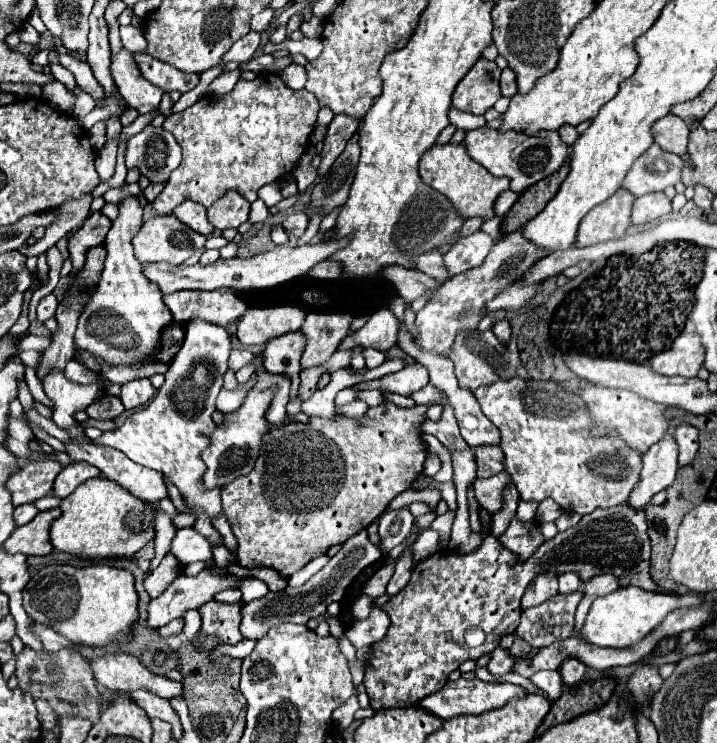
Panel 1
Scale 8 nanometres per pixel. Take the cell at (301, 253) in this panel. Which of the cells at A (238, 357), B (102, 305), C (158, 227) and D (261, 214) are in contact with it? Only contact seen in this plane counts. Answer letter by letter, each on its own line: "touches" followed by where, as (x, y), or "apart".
A: apart
B: touches (151, 281)
C: touches (164, 261)
D: apart

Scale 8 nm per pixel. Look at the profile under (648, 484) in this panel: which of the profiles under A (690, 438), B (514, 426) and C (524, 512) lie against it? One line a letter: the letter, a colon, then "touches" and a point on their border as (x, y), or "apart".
A: touches (677, 448)
B: touches (636, 482)
C: apart

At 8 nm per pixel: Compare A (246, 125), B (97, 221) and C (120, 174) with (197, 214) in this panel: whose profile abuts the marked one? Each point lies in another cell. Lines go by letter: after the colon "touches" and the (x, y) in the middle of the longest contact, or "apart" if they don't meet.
A: touches (192, 201)
B: apart
C: apart

